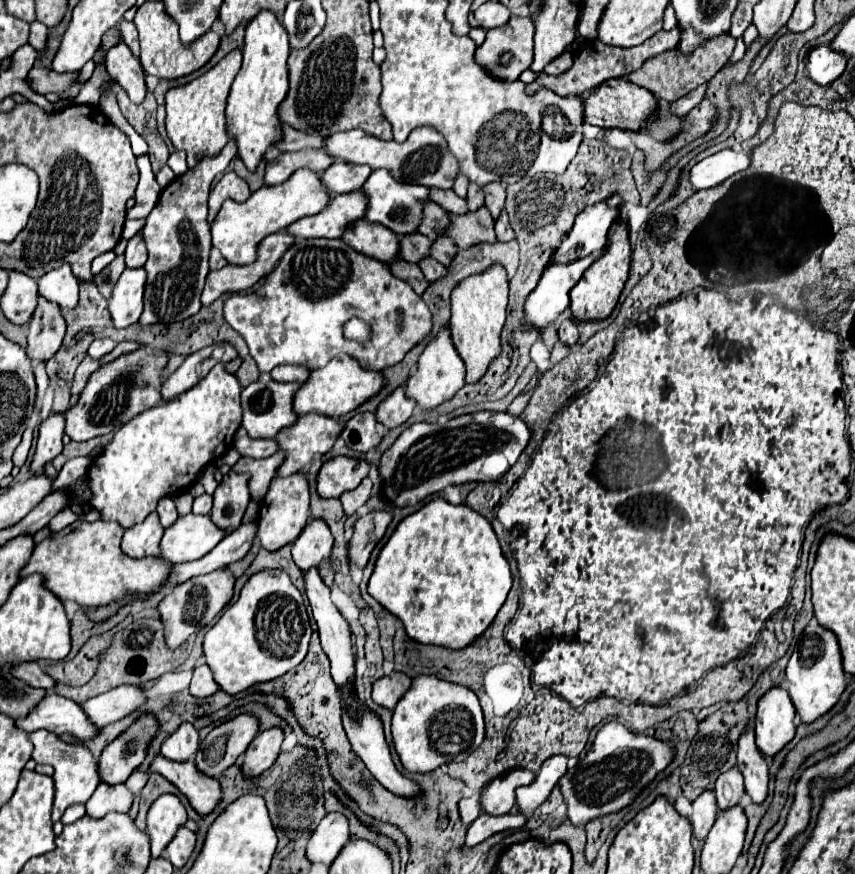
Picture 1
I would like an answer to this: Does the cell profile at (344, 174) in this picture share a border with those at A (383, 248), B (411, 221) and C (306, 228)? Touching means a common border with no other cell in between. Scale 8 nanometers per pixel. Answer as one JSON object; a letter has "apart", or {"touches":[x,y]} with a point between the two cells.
{"A":"apart","B":{"touches":[365,180]},"C":{"touches":[344,193]}}

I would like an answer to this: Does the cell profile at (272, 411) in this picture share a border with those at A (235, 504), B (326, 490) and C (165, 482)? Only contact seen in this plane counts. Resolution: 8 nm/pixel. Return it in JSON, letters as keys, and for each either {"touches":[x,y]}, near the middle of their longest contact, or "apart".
{"A":"apart","B":"apart","C":{"touches":[241,407]}}

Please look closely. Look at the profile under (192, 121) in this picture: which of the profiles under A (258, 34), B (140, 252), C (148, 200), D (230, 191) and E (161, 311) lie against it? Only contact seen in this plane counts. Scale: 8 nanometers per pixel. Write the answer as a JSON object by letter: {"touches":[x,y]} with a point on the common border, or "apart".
{"A":{"touches":[229,94]},"B":"apart","C":"apart","D":"apart","E":{"touches":[210,154]}}

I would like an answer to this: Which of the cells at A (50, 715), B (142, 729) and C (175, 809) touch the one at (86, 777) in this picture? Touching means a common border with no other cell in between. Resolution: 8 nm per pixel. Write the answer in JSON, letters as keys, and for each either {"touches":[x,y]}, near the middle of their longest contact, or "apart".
{"A":{"touches":[46,730]},"B":{"touches":[97,772]},"C":"apart"}

